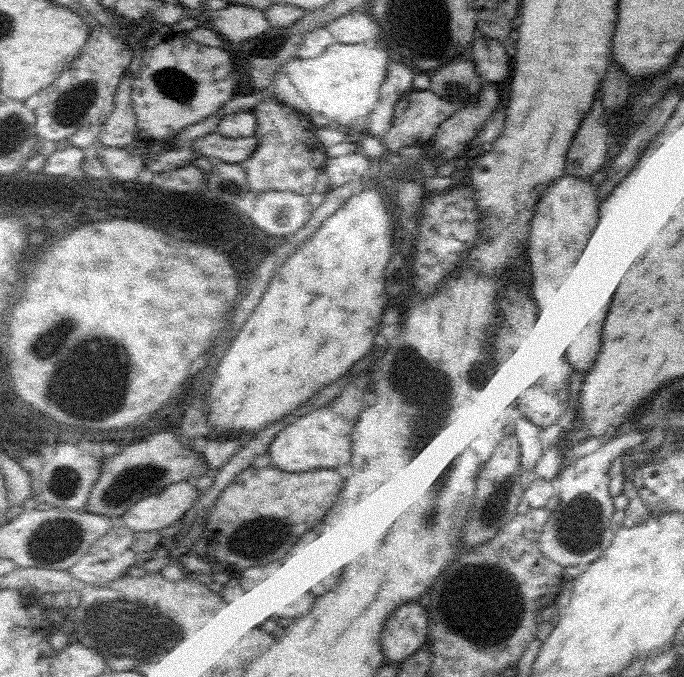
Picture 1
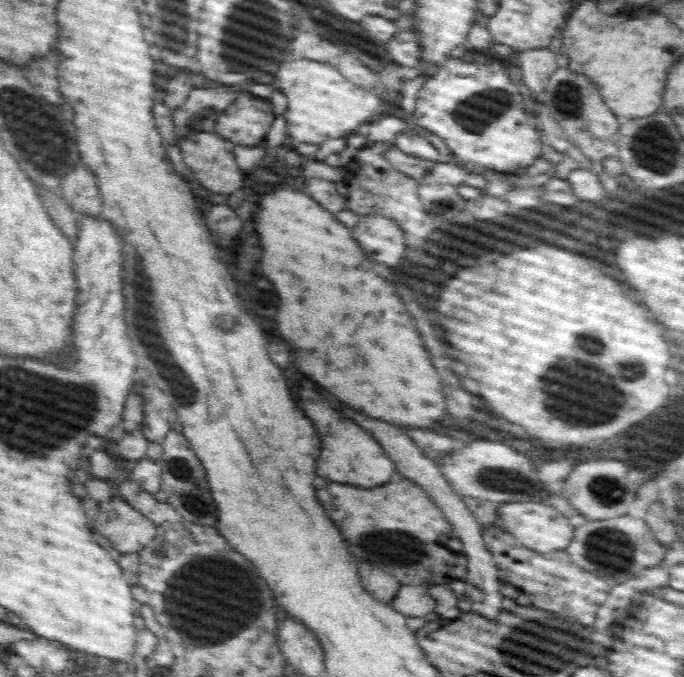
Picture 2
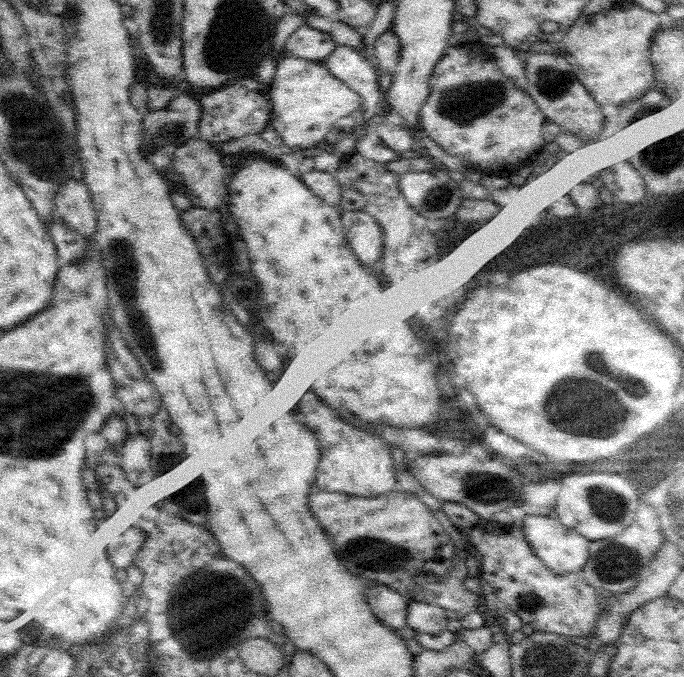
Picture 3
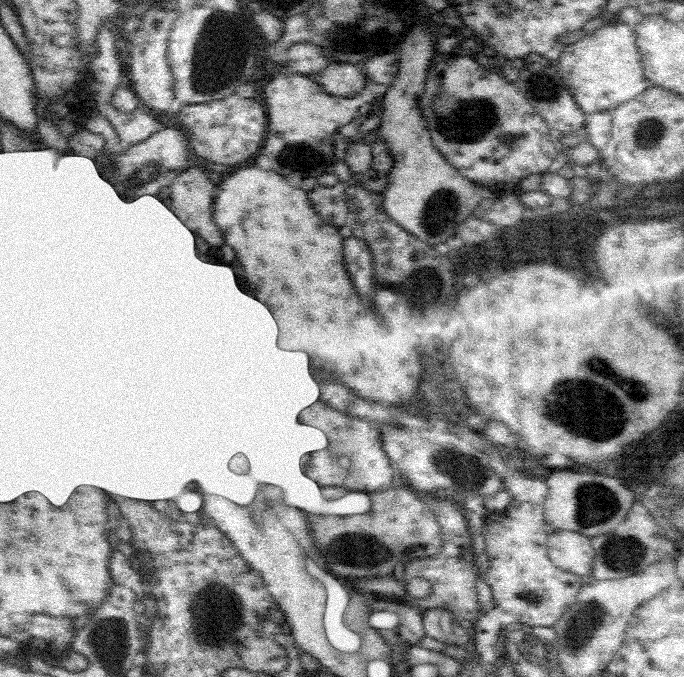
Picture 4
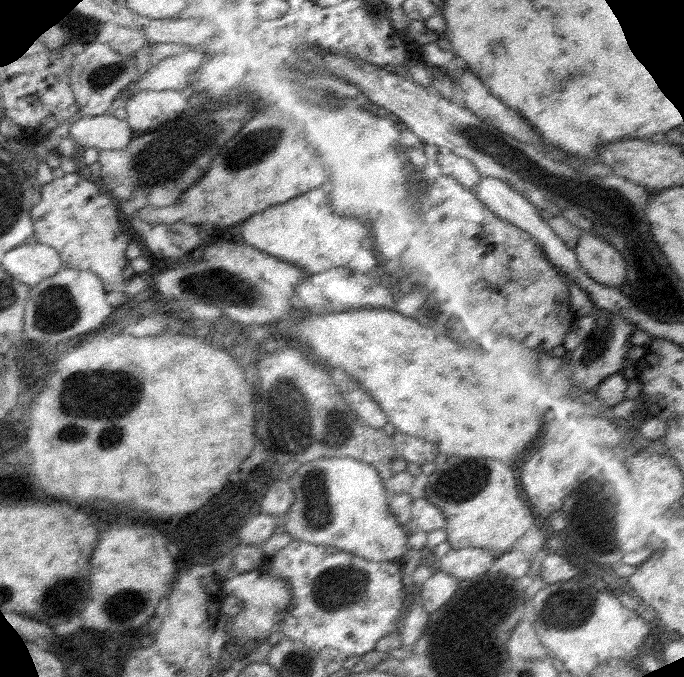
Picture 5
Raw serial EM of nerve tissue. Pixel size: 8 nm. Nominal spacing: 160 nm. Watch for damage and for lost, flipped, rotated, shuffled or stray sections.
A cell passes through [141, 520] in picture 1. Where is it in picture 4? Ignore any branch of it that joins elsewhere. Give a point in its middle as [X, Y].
[570, 551]

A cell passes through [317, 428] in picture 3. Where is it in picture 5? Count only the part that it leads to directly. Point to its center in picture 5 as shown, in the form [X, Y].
[302, 232]

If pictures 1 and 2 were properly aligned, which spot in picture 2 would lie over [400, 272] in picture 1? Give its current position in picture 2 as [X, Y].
[267, 287]

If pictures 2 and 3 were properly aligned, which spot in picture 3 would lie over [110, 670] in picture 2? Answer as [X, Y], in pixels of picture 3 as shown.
[112, 672]

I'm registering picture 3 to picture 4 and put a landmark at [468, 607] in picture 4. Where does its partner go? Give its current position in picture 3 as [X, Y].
[465, 615]

